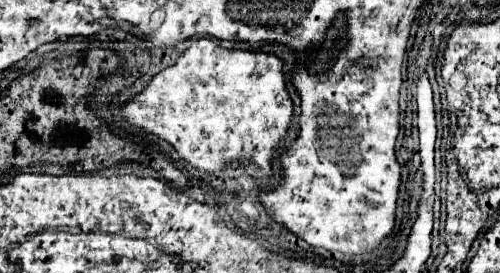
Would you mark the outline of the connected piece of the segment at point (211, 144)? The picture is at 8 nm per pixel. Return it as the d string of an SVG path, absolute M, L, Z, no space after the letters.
M210 38L194 40L194 44L178 56L176 64L158 72L140 94L120 106L120 116L126 124L160 136L162 140L172 144L180 158L184 158L188 164L204 174L216 176L220 176L222 170L232 162L254 162L260 170L272 176L272 158L276 148L288 134L292 114L294 102L286 88L282 58L268 52L238 48L228 50L218 46Z

